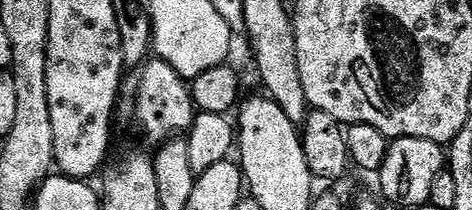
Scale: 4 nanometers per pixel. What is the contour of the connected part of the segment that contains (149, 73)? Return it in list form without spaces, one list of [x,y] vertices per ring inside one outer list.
[[[150,58],[132,73],[133,116],[141,132],[153,146],[168,141],[176,132],[188,133],[195,115],[189,84],[172,66],[160,58]]]

